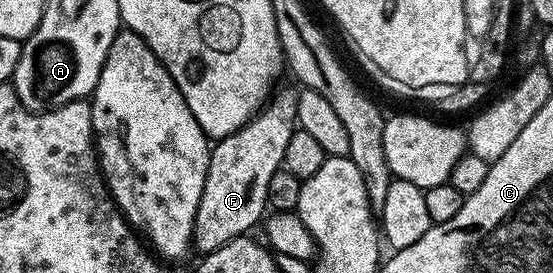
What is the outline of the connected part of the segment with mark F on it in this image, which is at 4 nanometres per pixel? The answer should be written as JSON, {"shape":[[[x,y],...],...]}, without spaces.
{"shape":[[[277,91],[244,127],[212,146],[209,173],[205,177],[205,189],[195,214],[193,247],[196,252],[216,251],[237,236],[247,235],[250,227],[264,218],[268,210],[269,180],[282,168],[285,145],[289,145],[297,113],[296,92]]]}

